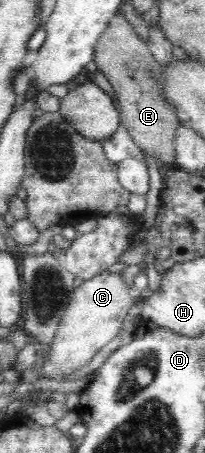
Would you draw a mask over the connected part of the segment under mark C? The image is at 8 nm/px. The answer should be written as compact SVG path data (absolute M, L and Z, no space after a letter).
M103 272L77 284L56 328L49 357L39 364L39 377L62 382L70 379L76 370L89 365L95 355L119 335L129 309L134 305L134 296L132 288L125 285L119 273Z

